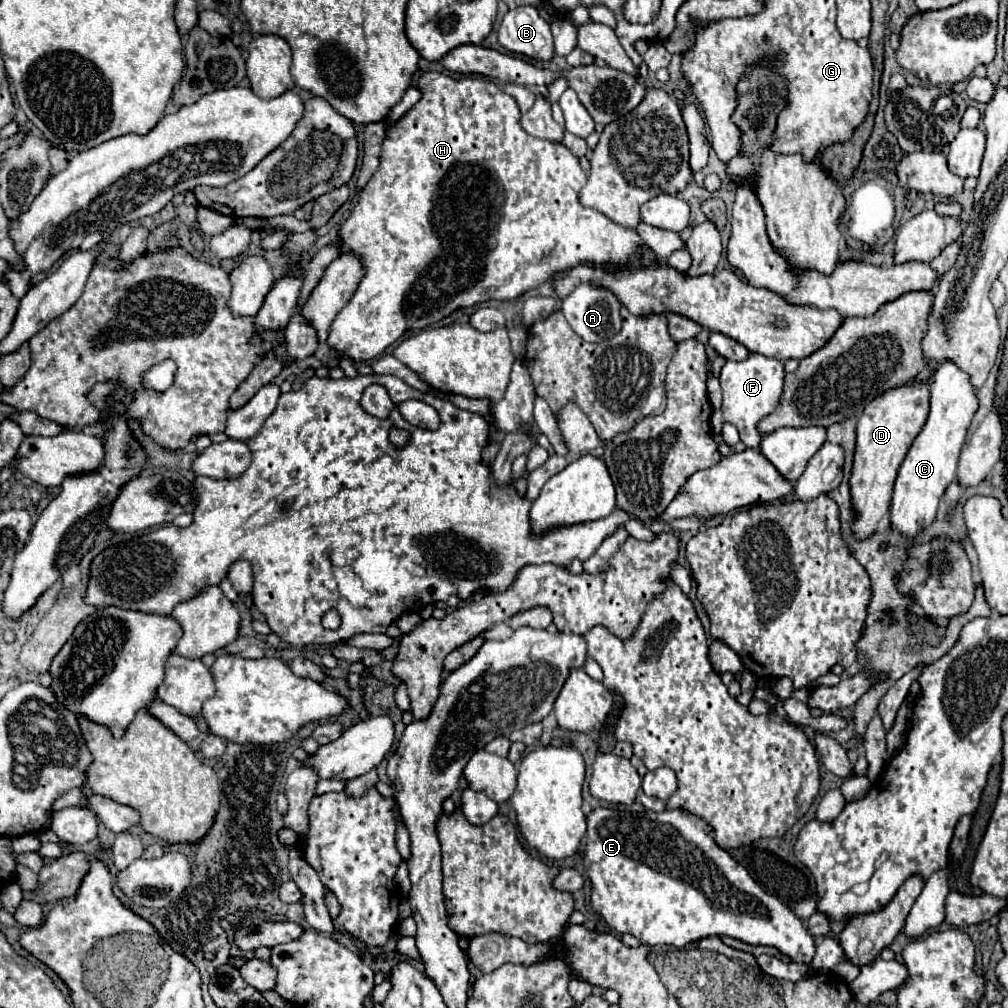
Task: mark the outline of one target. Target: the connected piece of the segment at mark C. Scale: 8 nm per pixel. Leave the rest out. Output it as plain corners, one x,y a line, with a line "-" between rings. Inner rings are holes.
942,362
930,382
930,414
912,442
896,478
894,496
892,496
892,512
890,522
896,530
906,536
916,536
920,528
928,528
936,518
938,500
944,494
946,486
956,478
958,456
966,438
966,430
978,410
976,388
970,382
970,374
966,374
954,362

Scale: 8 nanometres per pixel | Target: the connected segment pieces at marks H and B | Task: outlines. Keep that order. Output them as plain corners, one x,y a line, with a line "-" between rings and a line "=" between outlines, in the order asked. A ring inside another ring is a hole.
426,72
418,80
418,90
422,92
422,98
388,130
386,140
382,144
382,158
378,172
372,176
372,180
364,186
360,192
360,200
354,206
352,214
348,220
342,224
338,232
338,242
342,242
342,254
354,252
358,258
362,258
364,266
364,276
358,284
358,290
350,298
350,302
338,312
330,336
328,336
328,346
338,354
354,362
368,362
378,358
390,344
394,344
400,336
404,336
410,330
424,330
430,328
432,324
440,322
442,318
450,316
458,308
468,308
480,302
488,300
514,300
528,290
534,290
542,284
546,284
552,276
564,274
572,268
578,268
582,264
602,268
606,272
612,270
624,270
624,268
650,268
656,266
658,258
656,254
638,238
638,234
630,228
618,226
610,218
606,218
602,212
586,208
578,200
578,192
586,184
586,174
582,172
578,158
564,146
564,144
554,144
548,140
540,140
524,132
520,126
520,110
518,104
512,96
508,96
500,86
496,86
492,80
476,76
476,78
450,78
440,72
=
518,6
508,10
498,30
498,42
510,52
538,62
550,62
554,56
550,24
538,14
536,6

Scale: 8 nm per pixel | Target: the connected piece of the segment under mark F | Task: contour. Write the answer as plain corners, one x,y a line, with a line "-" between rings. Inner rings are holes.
750,354
746,360
728,360
720,372
720,384
722,384
722,412
724,420
734,424
740,432
740,440
754,450
760,450
762,434
758,432
758,422
772,414
778,408
782,388
784,388
784,364
774,358
766,358
762,354

